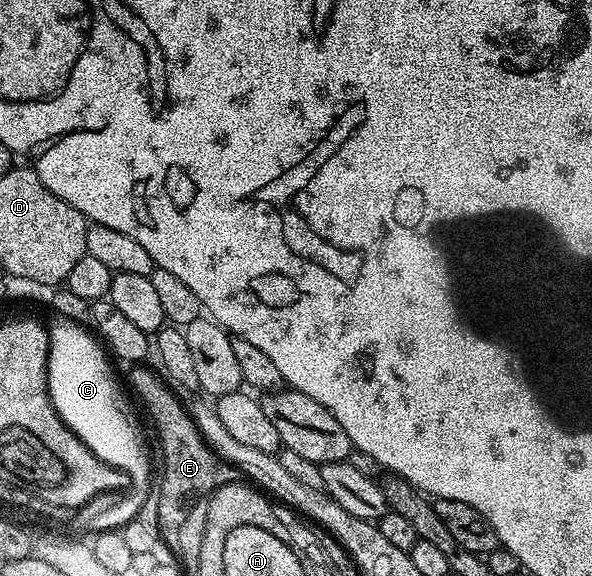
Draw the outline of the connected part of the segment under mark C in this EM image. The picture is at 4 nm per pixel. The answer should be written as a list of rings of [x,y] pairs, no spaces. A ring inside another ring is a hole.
[[[66,320],[56,321],[55,327],[50,327],[49,330],[49,349],[47,352],[47,388],[51,392],[51,402],[55,405],[55,411],[63,417],[63,422],[71,429],[71,431],[83,441],[92,452],[100,458],[101,461],[109,463],[111,466],[116,466],[118,470],[123,471],[124,475],[129,479],[132,486],[146,486],[149,479],[147,479],[147,462],[143,459],[143,446],[139,443],[139,434],[135,431],[135,426],[131,423],[129,415],[123,411],[123,406],[119,403],[119,398],[115,395],[115,378],[111,375],[111,366],[107,363],[108,355],[105,353],[104,347],[97,341],[94,333],[88,332],[86,334],[84,327],[78,322],[68,322]]]

